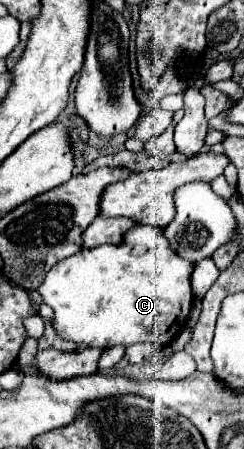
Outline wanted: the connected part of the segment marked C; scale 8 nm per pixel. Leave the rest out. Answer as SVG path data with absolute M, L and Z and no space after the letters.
M135 225L119 245L83 249L55 263L37 291L55 311L55 331L65 341L103 349L133 343L167 345L187 325L193 303L193 269L193 263L187 263L169 247L163 229Z

